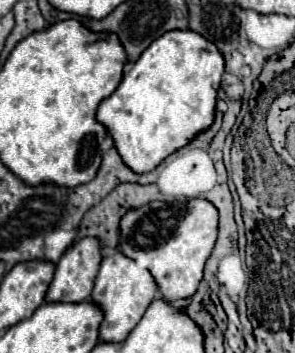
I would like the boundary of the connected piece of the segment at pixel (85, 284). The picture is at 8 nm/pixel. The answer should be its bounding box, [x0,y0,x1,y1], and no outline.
[45,238,101,302]

